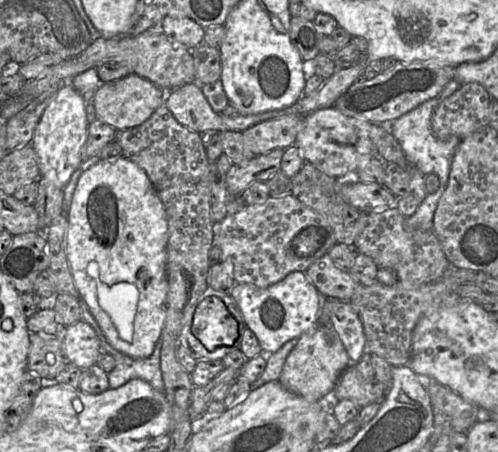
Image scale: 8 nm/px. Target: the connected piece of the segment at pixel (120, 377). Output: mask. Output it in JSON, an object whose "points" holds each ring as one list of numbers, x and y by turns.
{"points":[[82,297,78,298,78,302,81,305,82,320,95,330,101,342,102,352,110,354,115,359,115,367,108,373,109,388,116,389,132,379,142,379,156,391,164,392,160,368,162,339,157,341,153,353,148,358,132,358,116,350,109,343]]}

